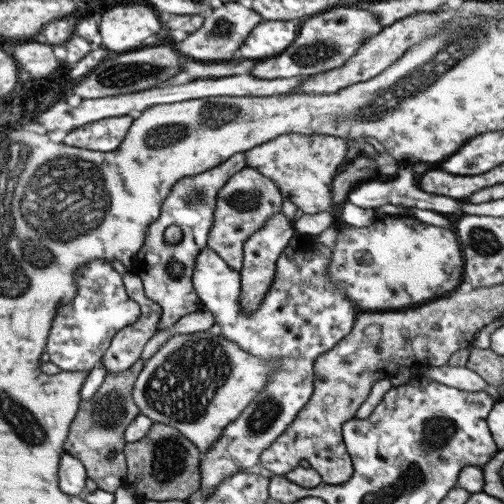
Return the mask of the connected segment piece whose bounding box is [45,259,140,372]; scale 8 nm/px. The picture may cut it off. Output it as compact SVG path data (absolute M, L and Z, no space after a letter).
M99 259L90 261L75 270L73 280L76 286L76 293L68 303L61 305L56 310L48 330L45 345L45 352L49 355L48 361L58 366L62 371L90 371L110 345L111 337L120 328L133 324L133 321L137 320L137 317L140 315L138 304L126 295L122 283L122 275L111 268L110 262Z

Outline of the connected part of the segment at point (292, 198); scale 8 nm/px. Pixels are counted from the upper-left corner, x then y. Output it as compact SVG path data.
M287 133L243 152L246 166L256 168L260 175L272 180L284 200L295 204L305 214L330 209L330 184L337 174L337 166L345 160L345 139L329 135Z

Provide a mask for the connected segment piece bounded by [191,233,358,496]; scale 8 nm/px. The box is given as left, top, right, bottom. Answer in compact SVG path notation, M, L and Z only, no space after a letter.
M302 233L293 236L288 240L287 246L282 250L281 255L279 255L279 259L275 261L275 272L274 279L267 291L267 294L263 297L263 300L259 303L259 306L252 310L249 314L244 314L244 312L240 312L240 308L238 307L238 296L240 291L240 274L229 268L217 254L214 254L214 250L205 246L196 256L193 273L192 273L192 285L196 295L199 297L199 300L202 304L203 309L209 310L213 316L215 323L222 326L221 333L218 336L221 336L223 339L230 340L234 342L239 348L242 348L245 352L252 354L254 357L259 357L263 359L265 362L269 361L272 364L272 376L266 382L266 385L257 393L257 396L254 396L254 399L249 402L249 404L239 413L239 416L233 420L233 422L227 423L227 426L223 428L221 434L211 443L211 446L200 456L199 461L199 473L201 473L201 482L200 488L207 492L207 495L211 495L213 491L215 491L215 487L221 483L221 480L229 479L231 475L235 475L239 472L243 472L243 469L253 467L259 462L259 456L261 453L283 432L286 428L291 424L291 421L295 418L295 415L299 410L305 406L305 403L309 400L309 397L312 393L313 388L313 363L314 360L320 355L323 354L326 350L334 347L334 344L337 344L339 340L341 340L352 327L353 321L356 319L356 315L358 313L357 308L352 305L352 302L337 288L327 276L327 267L329 266L329 261L331 261L331 251L321 245L319 241L315 240L314 235L305 235Z

